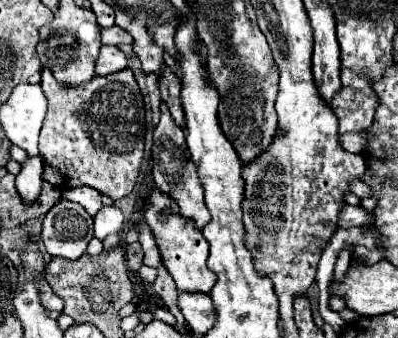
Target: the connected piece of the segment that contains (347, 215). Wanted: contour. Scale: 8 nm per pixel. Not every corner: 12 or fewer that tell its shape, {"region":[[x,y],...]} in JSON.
{"region":[[343,205],[337,227],[361,227],[373,215],[365,215],[361,207]]}

